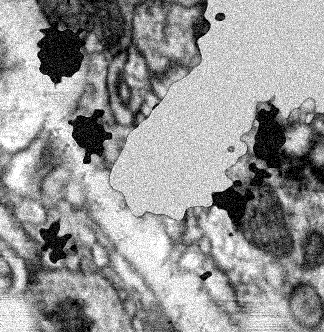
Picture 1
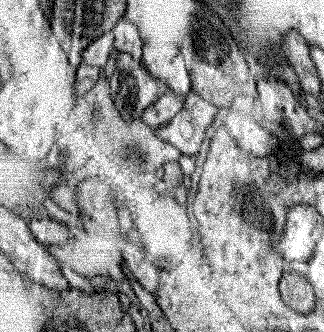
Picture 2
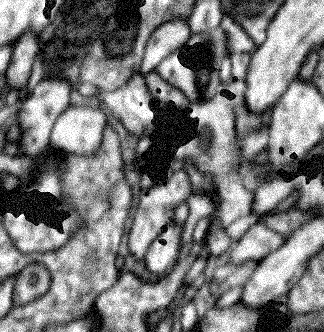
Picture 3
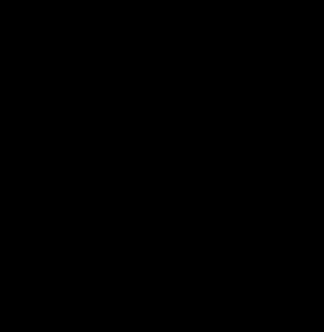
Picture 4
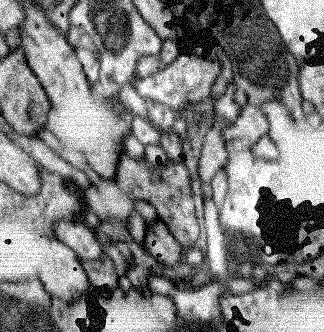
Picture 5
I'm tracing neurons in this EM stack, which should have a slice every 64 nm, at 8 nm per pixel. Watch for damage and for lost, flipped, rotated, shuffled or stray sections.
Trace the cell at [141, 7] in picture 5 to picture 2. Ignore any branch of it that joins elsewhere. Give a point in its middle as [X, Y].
[160, 56]

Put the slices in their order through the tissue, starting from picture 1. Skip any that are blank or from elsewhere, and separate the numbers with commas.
1, 2, 3, 5

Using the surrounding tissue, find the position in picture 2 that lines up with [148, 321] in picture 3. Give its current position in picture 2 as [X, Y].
[170, 311]

